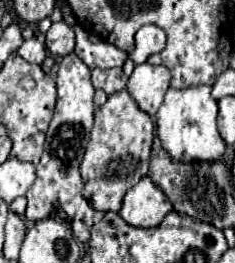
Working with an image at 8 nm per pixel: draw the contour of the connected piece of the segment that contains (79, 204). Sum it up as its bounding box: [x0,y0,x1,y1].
[25,53,103,225]

